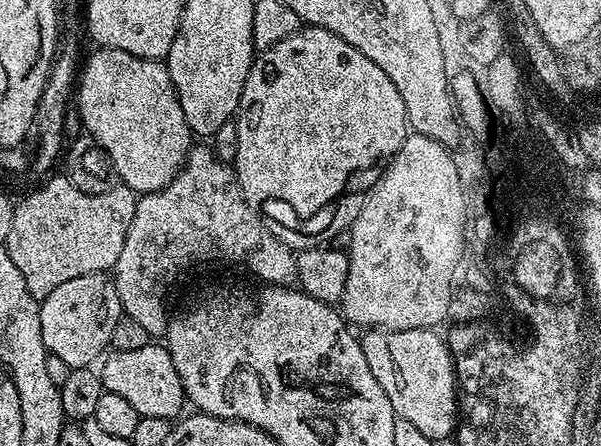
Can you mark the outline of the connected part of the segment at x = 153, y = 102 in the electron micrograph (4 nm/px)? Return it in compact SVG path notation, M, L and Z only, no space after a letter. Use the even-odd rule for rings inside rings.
M93 49L88 63L83 63L82 73L78 78L78 98L80 94L80 118L91 137L102 144L104 151L116 169L117 179L123 185L135 190L137 195L153 194L174 180L176 173L184 167L188 151L194 145L194 135L182 116L182 104L176 95L170 72L163 61L155 58L139 58L130 52Z

